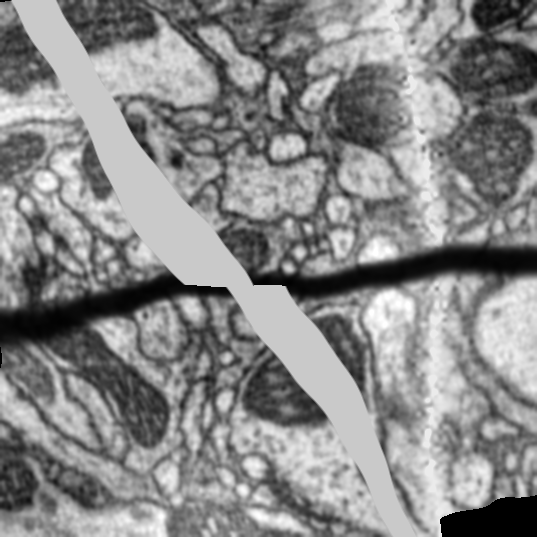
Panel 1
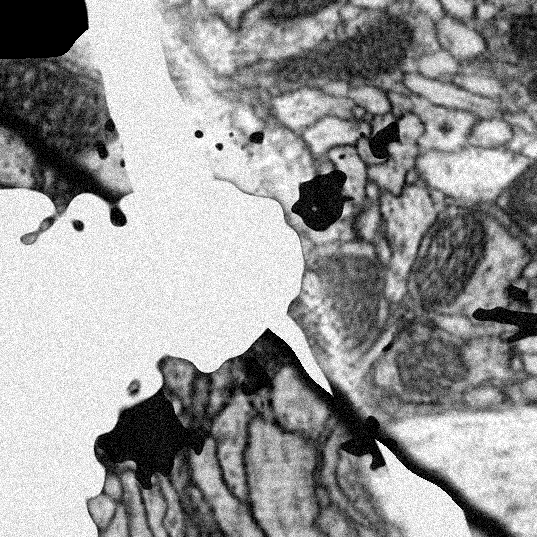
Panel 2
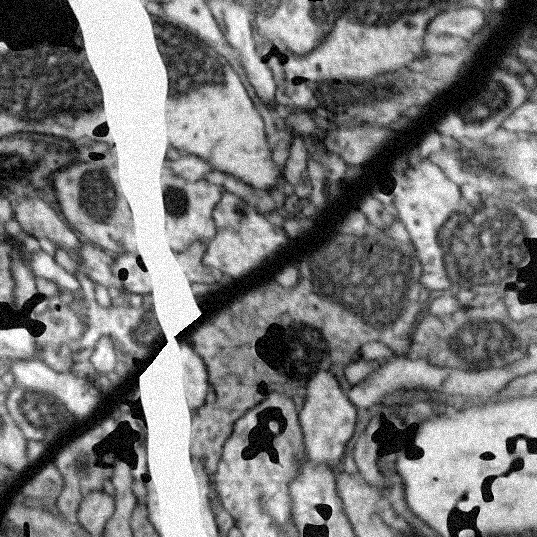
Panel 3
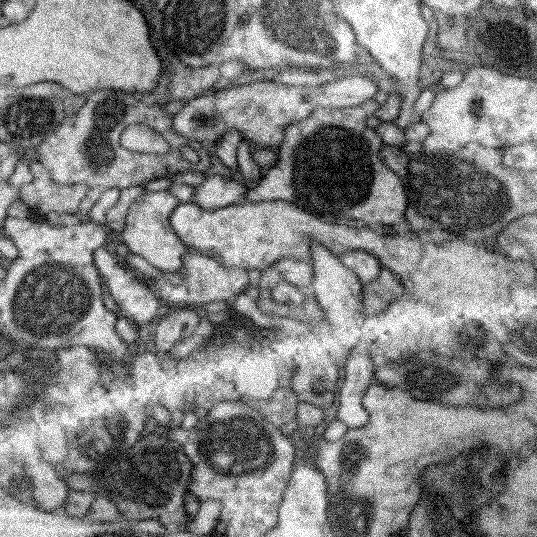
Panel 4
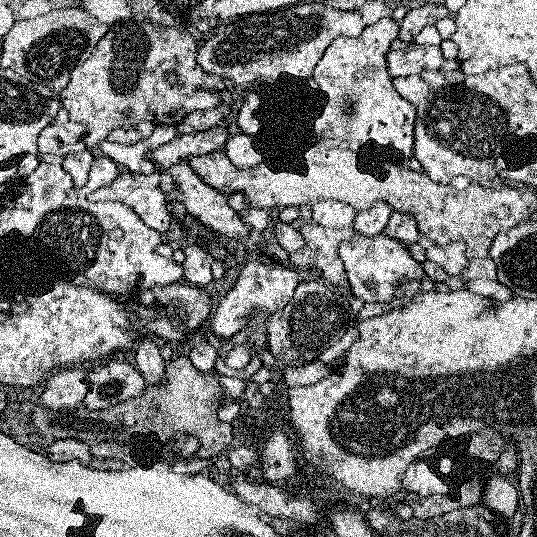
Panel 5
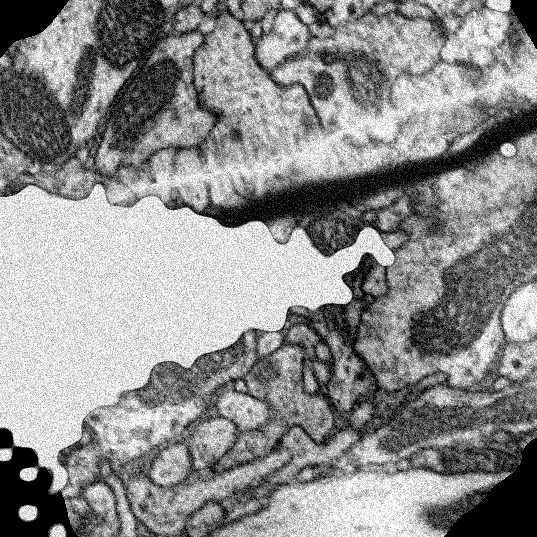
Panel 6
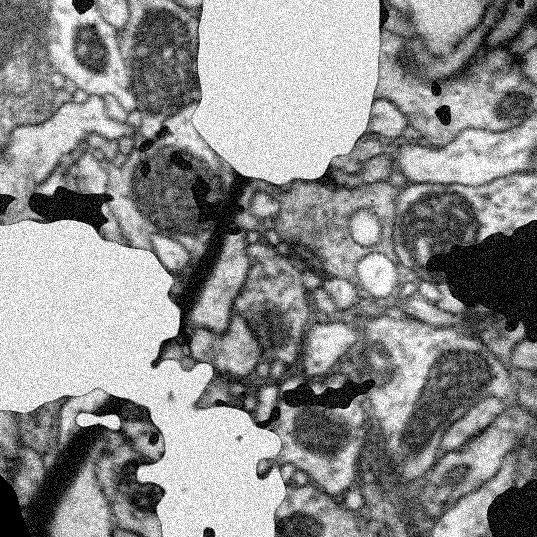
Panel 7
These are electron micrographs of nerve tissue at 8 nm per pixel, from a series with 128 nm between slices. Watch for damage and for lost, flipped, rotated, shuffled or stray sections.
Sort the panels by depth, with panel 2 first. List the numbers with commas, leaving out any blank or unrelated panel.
2, 3, 1, 7, 4, 5, 6

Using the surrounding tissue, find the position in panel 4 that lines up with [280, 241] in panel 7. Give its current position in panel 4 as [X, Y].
[240, 297]

